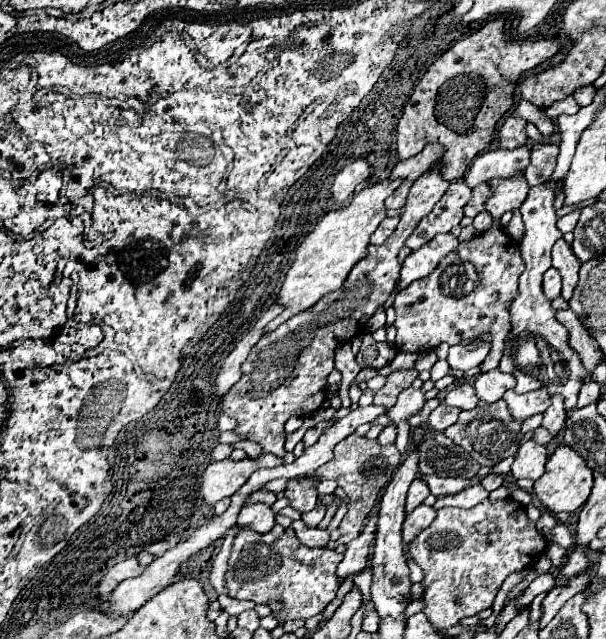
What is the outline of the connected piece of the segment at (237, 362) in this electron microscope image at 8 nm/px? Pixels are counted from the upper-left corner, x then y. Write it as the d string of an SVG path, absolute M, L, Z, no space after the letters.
M272 305L272 307L256 321L256 325L244 335L244 339L238 341L236 349L224 359L222 369L220 369L220 373L218 373L218 379L216 379L216 393L218 393L218 397L224 397L224 395L230 391L230 387L242 377L242 369L240 369L240 367L242 367L242 363L246 361L250 349L252 349L252 347L258 343L258 339L264 335L264 327L266 327L274 317L278 317L282 311L284 311L282 305Z

